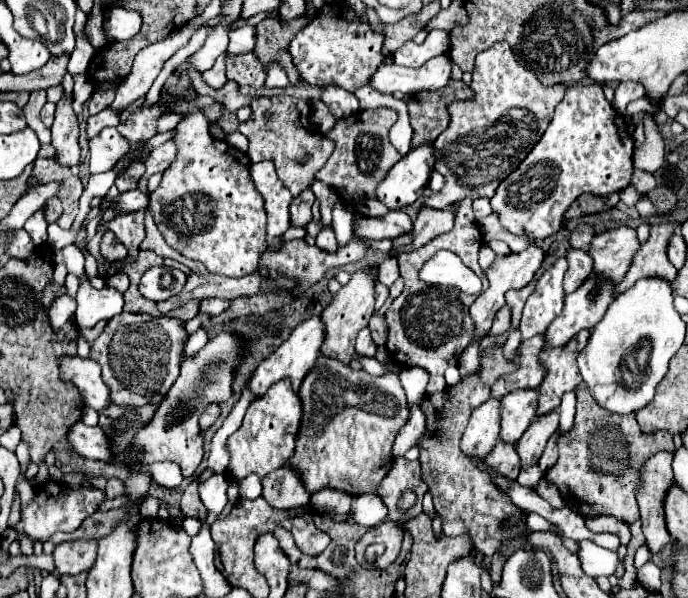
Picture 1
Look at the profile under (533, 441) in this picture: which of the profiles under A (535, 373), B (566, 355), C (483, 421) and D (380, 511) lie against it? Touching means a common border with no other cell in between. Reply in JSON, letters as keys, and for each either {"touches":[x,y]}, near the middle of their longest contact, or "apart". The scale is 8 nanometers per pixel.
{"A":"apart","B":{"touches":[548,412]},"C":"apart","D":"apart"}

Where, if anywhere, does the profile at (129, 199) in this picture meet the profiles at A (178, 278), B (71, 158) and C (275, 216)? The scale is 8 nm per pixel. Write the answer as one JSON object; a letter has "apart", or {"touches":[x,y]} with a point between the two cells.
{"A":"apart","B":"apart","C":"apart"}

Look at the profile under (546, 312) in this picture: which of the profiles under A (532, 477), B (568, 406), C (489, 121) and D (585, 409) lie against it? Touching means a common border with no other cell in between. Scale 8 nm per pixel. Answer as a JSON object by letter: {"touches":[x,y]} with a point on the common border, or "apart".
{"A":"apart","B":"apart","C":"apart","D":"apart"}

